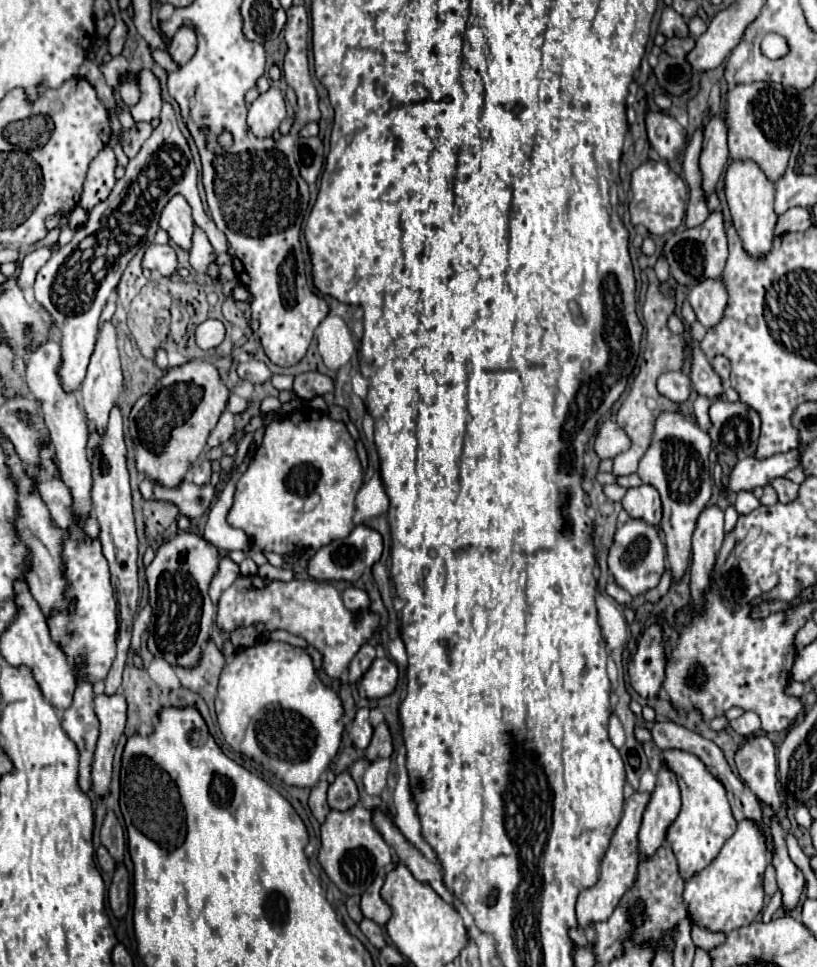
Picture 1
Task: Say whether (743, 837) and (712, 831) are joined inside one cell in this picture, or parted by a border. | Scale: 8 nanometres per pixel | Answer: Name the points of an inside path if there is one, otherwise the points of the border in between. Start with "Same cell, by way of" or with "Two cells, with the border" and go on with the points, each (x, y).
Two cells, with the border (687, 880), (713, 862), (713, 859), (721, 852), (727, 839), (730, 839), (731, 835), (737, 830), (738, 824)

